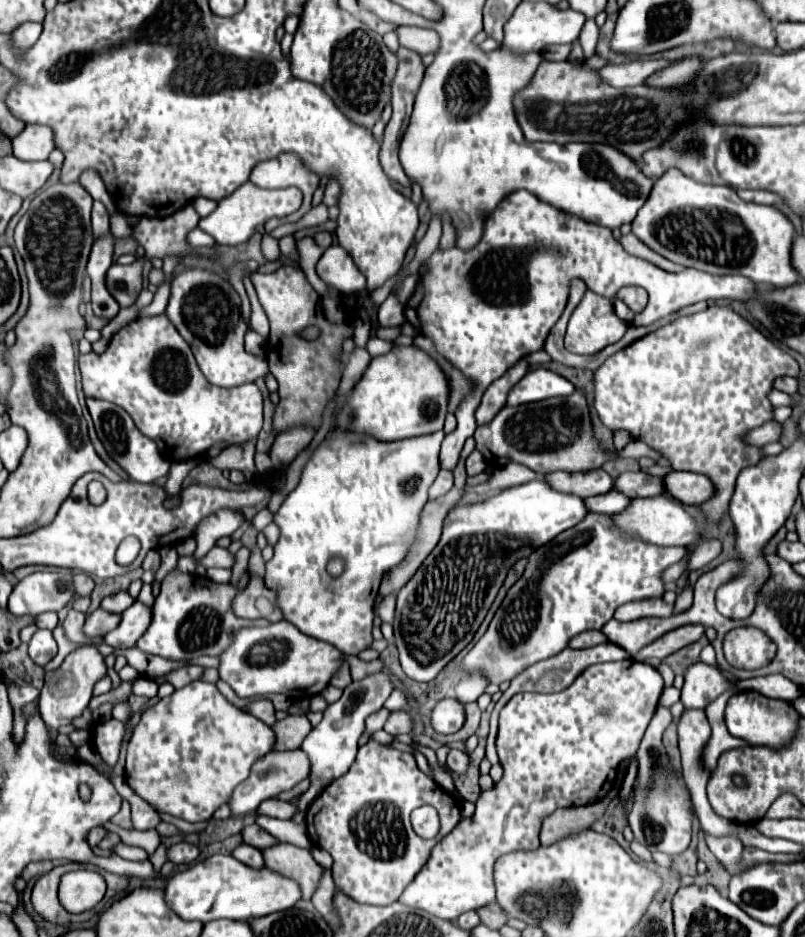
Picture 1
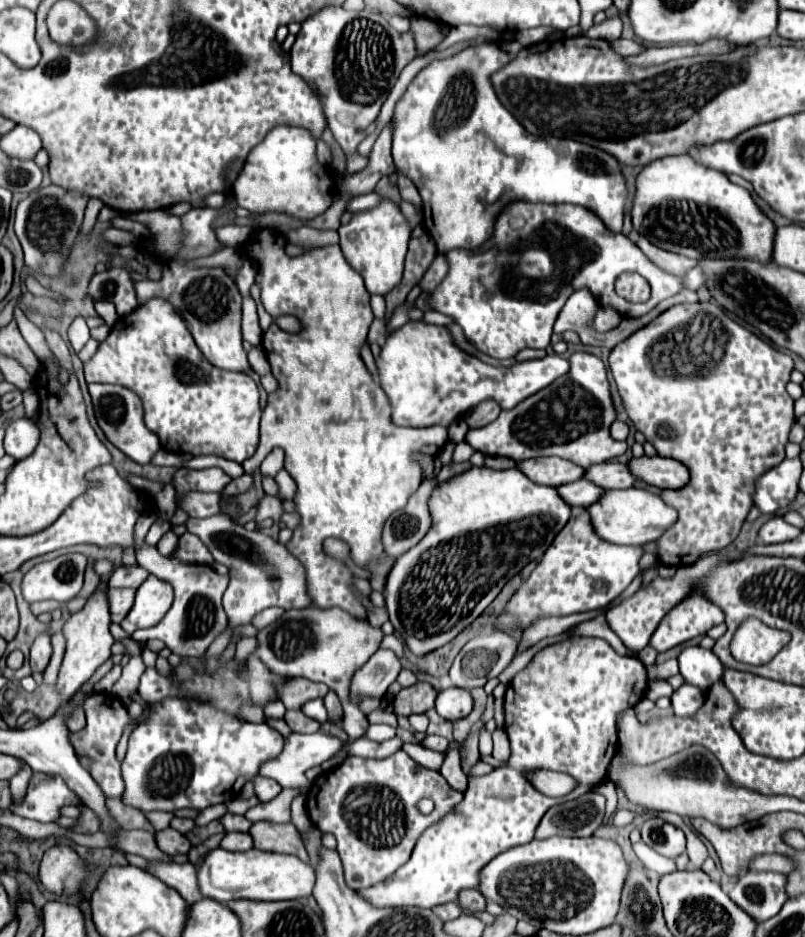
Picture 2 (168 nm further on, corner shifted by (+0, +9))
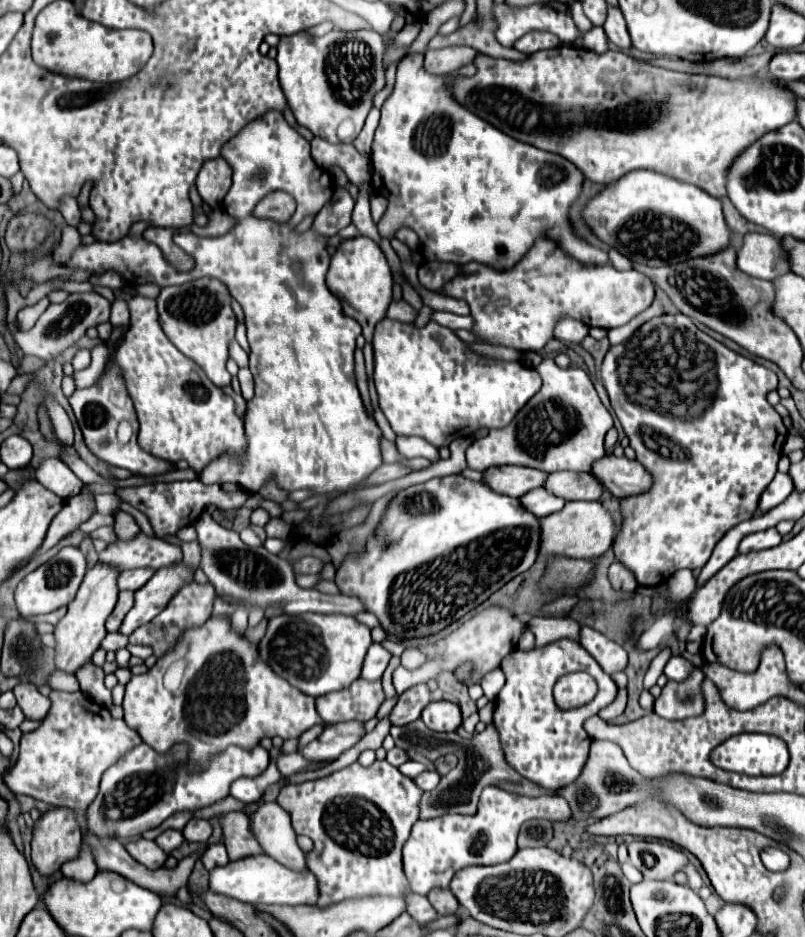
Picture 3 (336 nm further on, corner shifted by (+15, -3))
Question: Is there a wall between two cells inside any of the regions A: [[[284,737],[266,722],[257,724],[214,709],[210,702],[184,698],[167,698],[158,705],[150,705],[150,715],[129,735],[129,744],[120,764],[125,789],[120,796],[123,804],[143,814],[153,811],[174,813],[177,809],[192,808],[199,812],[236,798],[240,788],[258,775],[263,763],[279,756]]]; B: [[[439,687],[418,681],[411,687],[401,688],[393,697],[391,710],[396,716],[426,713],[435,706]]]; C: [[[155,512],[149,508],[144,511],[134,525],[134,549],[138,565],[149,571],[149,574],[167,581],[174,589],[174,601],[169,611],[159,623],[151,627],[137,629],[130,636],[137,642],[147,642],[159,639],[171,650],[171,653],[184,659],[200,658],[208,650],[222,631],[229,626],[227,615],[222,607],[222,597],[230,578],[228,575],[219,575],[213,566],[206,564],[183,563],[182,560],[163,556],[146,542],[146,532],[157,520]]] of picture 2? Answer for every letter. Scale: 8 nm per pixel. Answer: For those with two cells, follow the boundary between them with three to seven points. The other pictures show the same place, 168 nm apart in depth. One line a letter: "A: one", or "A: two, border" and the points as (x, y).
A: one
B: one
C: one

